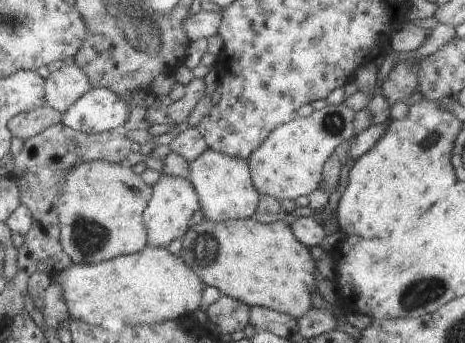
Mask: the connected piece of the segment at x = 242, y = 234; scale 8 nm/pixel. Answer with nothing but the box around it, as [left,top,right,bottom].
[181,218,320,319]

